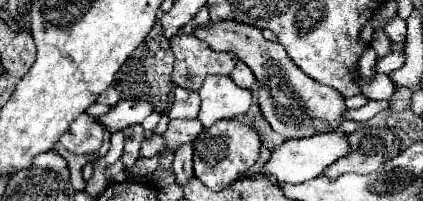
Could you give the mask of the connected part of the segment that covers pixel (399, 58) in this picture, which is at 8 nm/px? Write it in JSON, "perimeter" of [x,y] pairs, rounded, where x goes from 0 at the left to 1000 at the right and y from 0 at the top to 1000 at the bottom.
{"perimeter":[[[948,254],[948,264],[920,264],[915,284],[891,294],[887,343],[891,343],[891,363],[924,363],[924,353],[953,333],[953,323],[957,323],[957,264]]]}

